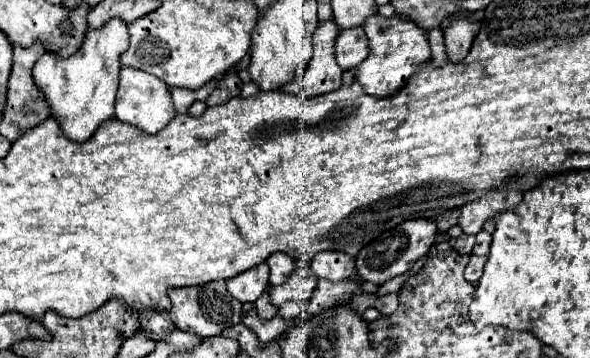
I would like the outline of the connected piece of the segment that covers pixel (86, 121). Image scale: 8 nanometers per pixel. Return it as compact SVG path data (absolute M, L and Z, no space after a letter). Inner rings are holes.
M113 17L99 29L89 27L83 45L73 55L61 57L59 53L45 51L45 55L37 59L33 79L43 91L47 103L51 103L51 115L61 123L61 129L69 139L81 143L89 139L103 121L113 117L121 69L119 55L129 47L129 39L129 25L123 19Z

